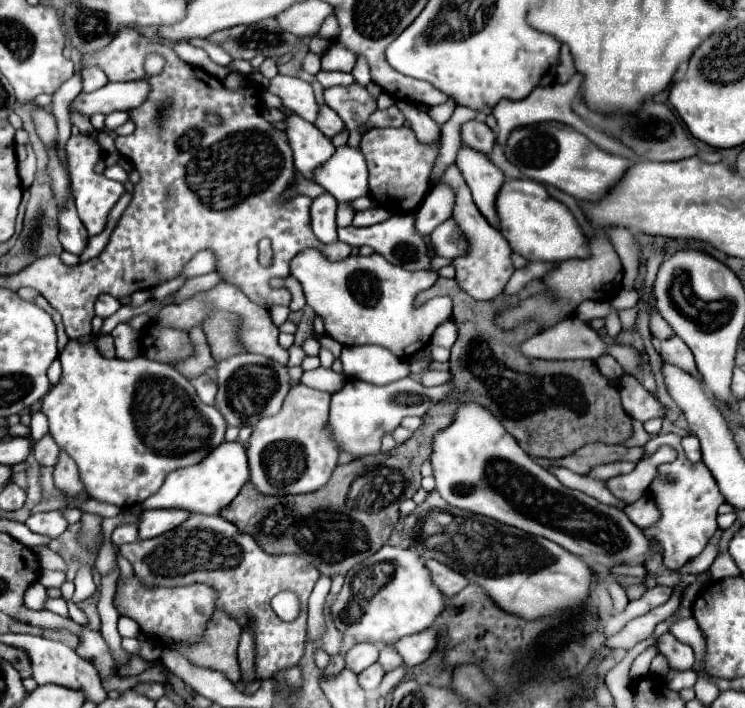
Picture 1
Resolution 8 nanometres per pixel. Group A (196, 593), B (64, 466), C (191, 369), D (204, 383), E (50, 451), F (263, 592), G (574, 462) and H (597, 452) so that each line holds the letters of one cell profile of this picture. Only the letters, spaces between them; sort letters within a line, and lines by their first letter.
A
B
C
D
E
F
G H

